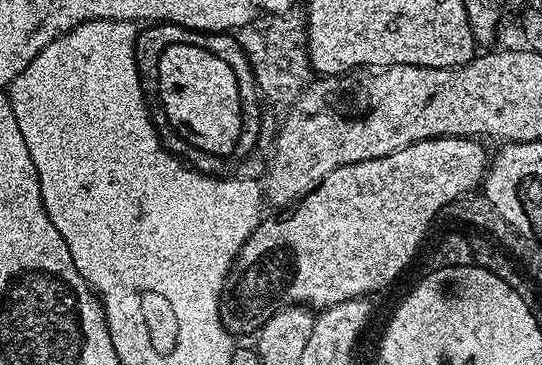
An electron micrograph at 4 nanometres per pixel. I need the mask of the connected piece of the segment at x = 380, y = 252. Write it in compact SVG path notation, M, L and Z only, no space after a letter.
M437 136L434 140L421 140L412 146L404 146L384 158L340 166L332 170L332 174L328 174L328 178L324 178L320 186L316 186L316 190L312 190L303 200L293 205L289 209L290 216L282 216L279 220L263 219L244 242L241 252L238 253L238 259L234 261L234 267L226 275L226 287L222 290L222 299L218 301L218 313L222 319L222 326L230 331L231 336L241 338L249 332L250 335L257 333L258 329L264 326L264 322L268 322L268 318L272 318L272 314L276 314L282 308L305 306L311 310L321 310L336 306L340 302L373 297L373 292L388 287L409 266L410 259L417 254L418 247L422 244L422 235L429 230L430 223L438 216L438 211L441 208L443 211L452 201L473 193L477 189L474 187L477 184L479 187L485 181L488 152L486 156L485 150L478 144L481 143L477 139L465 136Z

